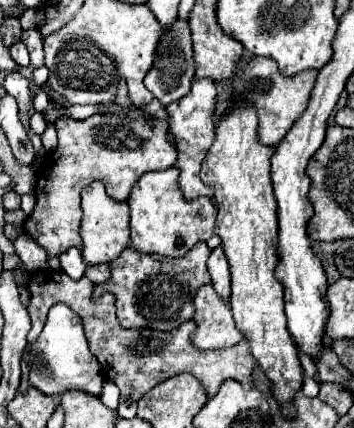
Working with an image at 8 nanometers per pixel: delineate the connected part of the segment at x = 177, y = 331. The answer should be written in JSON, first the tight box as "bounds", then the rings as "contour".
{"bounds":[27,270,254,402],"contour":[[[40,270],[30,274],[28,282],[28,292],[30,292],[30,304],[28,312],[32,318],[32,328],[27,335],[28,342],[36,341],[38,334],[42,332],[47,318],[49,308],[56,303],[70,306],[84,322],[84,334],[90,346],[90,352],[98,358],[102,364],[104,374],[120,388],[120,402],[126,400],[138,400],[146,390],[152,390],[156,384],[164,382],[170,376],[188,372],[194,374],[208,398],[218,392],[218,386],[224,380],[236,380],[244,386],[250,386],[250,374],[254,364],[254,358],[248,350],[248,342],[242,340],[236,346],[224,348],[224,350],[198,350],[190,342],[190,334],[194,332],[194,322],[186,320],[182,326],[170,330],[170,332],[160,332],[160,330],[126,330],[118,324],[116,318],[116,308],[114,308],[114,294],[104,292],[98,300],[94,298],[94,284],[84,276],[80,280],[70,280],[62,272],[54,270]]]}

